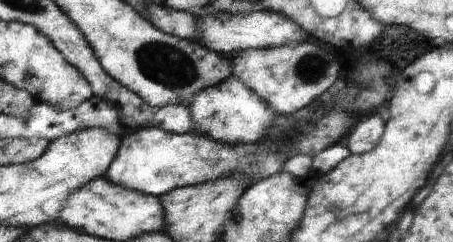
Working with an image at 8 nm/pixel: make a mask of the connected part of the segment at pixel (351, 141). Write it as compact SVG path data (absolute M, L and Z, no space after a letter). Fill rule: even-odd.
M384 112L363 117L347 134L346 148L355 155L370 153L379 144L385 124Z

